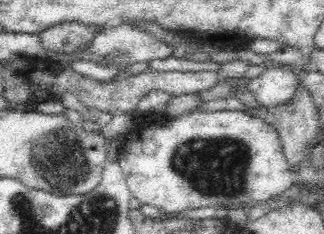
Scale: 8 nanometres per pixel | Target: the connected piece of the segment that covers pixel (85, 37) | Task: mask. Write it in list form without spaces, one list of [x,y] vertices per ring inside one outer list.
[[[61,23],[37,35],[47,50],[75,52],[77,48],[85,48],[100,29],[81,23]]]

